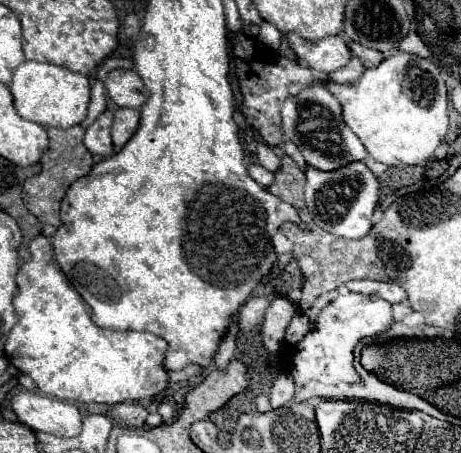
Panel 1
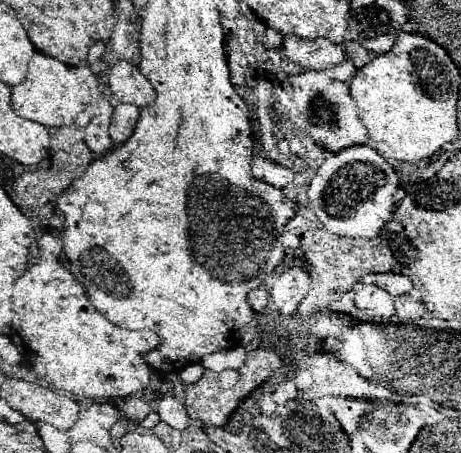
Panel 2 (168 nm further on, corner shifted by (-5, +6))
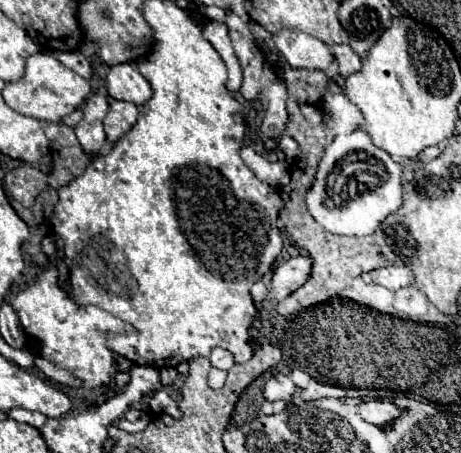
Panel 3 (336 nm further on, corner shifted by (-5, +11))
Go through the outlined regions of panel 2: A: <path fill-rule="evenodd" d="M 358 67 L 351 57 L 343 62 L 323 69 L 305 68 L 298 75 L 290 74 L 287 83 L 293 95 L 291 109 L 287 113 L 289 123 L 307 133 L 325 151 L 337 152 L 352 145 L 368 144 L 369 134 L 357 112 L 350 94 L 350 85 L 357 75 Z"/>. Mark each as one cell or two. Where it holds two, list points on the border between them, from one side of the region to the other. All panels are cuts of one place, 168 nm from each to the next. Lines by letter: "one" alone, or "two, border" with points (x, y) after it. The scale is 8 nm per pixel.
A: one

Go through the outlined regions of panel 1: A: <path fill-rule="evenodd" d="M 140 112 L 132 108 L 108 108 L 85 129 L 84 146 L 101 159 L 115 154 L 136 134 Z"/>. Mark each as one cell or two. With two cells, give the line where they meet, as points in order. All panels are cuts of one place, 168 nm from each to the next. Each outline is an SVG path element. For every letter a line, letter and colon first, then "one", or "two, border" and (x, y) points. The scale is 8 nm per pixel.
A: two, border (114, 109), (112, 112), (110, 138), (116, 148)

